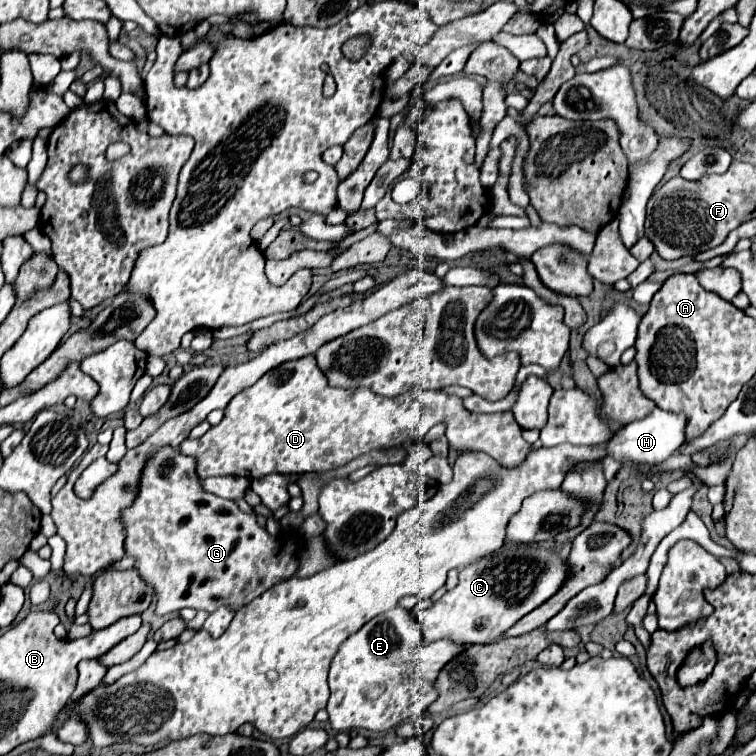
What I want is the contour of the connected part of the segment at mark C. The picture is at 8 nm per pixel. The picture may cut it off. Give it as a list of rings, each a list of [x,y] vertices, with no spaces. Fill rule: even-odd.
[[[539,544],[515,546],[507,552],[473,562],[459,572],[459,584],[453,590],[447,590],[441,600],[429,610],[413,612],[423,630],[423,644],[427,646],[443,638],[451,638],[455,644],[497,642],[517,620],[551,598],[551,594],[561,588],[561,582],[565,582],[565,574],[567,566],[557,550]]]

